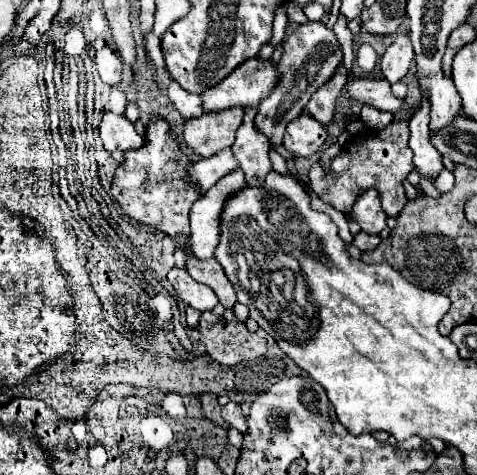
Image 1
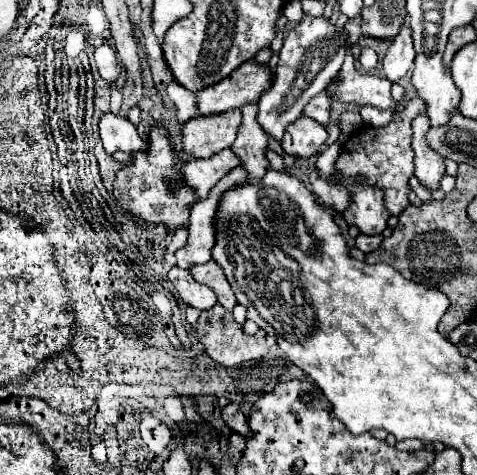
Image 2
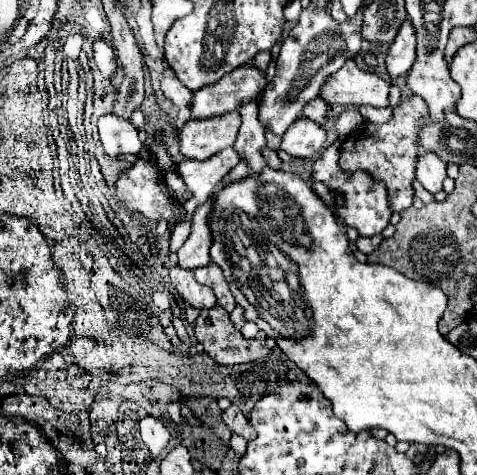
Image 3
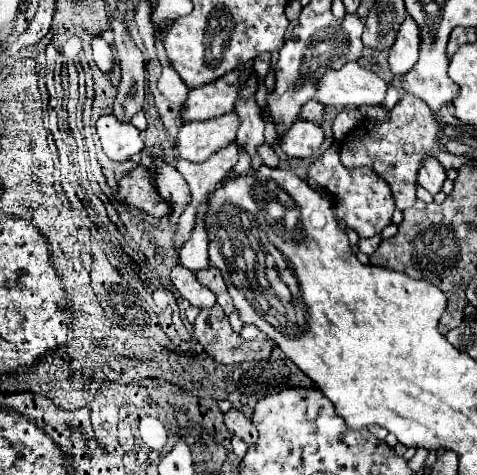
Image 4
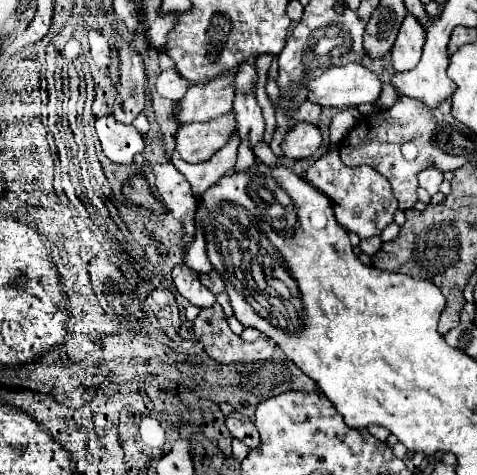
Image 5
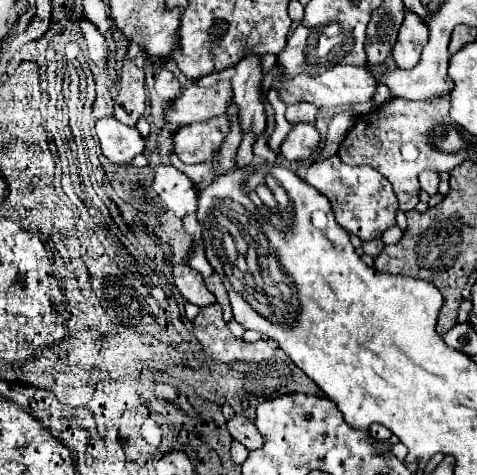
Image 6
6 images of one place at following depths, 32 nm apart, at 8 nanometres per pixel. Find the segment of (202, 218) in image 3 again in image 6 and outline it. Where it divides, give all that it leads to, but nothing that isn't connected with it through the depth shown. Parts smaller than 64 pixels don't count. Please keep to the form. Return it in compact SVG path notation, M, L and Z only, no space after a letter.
M204 244L194 246L194 252L192 252L192 256L190 256L188 264L190 264L192 268L196 268L204 278L208 278L208 276L212 276L212 274L214 274L212 266L208 264L208 260L206 260L206 256L204 256Z

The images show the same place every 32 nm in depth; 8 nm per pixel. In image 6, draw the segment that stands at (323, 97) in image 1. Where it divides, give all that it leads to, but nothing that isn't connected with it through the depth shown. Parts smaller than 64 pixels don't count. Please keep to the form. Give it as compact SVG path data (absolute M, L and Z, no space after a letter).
M294 104L286 108L286 120L290 124L298 124L298 122L310 122L314 124L318 114L318 108L312 104Z

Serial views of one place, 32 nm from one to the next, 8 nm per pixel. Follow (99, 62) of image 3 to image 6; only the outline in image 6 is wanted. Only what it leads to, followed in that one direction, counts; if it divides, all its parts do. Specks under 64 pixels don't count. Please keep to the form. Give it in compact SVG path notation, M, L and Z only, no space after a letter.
M80 20L80 22L86 22L82 24L82 36L86 40L86 46L88 46L88 54L92 60L106 60L106 54L108 54L108 44L106 44L106 38L98 32L98 28L94 24L90 24L88 20Z

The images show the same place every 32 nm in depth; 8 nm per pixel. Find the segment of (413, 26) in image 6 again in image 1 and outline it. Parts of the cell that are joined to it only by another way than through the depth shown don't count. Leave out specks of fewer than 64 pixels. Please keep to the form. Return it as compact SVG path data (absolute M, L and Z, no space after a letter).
M402 32L394 40L394 44L386 48L386 52L382 56L382 62L380 62L382 74L386 76L386 80L390 84L396 84L398 80L402 80L408 74L412 60L414 60L414 50L412 50L410 36L408 36L408 32Z

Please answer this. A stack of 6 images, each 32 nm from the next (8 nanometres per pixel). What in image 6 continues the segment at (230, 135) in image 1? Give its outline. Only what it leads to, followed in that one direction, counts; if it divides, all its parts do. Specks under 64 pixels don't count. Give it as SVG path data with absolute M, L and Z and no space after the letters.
M216 116L208 122L200 124L188 124L184 128L178 128L172 142L174 142L174 154L184 164L202 164L212 160L212 152L216 152L226 134L228 134L228 118Z

